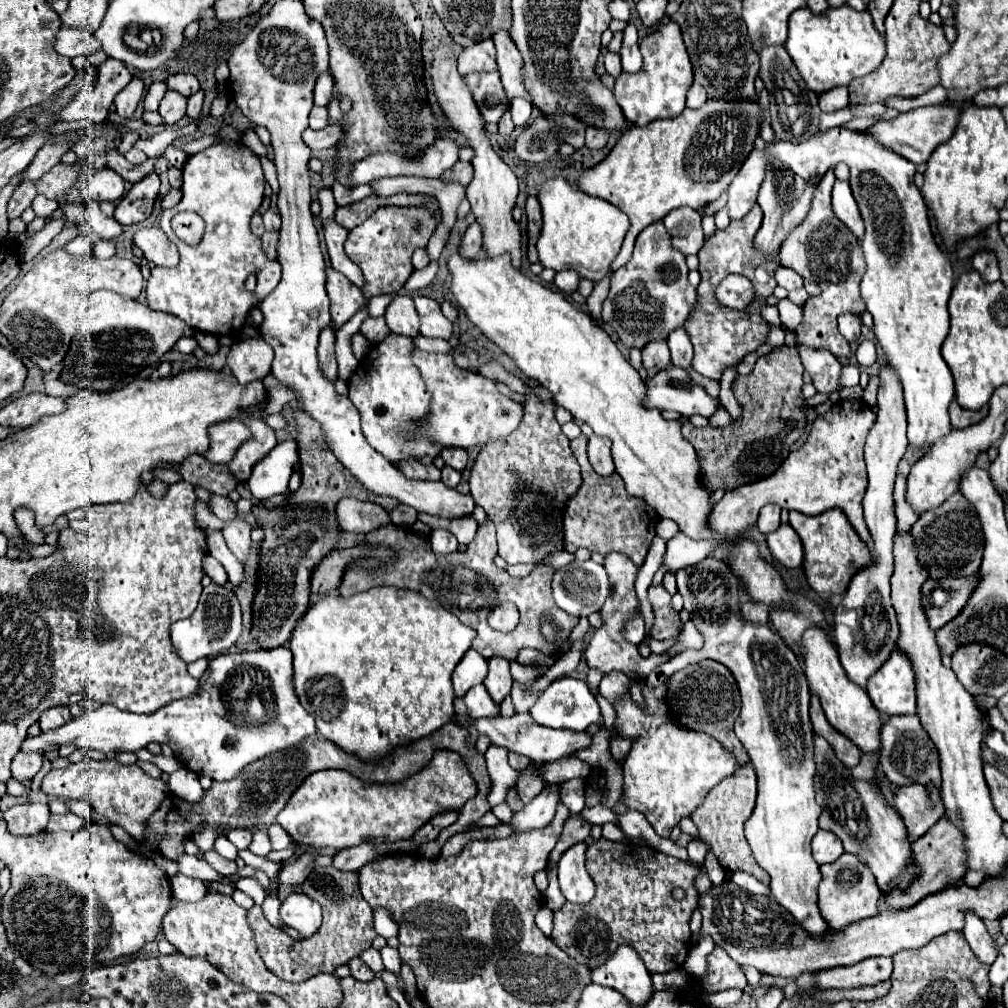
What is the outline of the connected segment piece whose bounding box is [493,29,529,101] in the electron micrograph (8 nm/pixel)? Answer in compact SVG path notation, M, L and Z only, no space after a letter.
M501 29L493 35L493 41L495 41L495 47L497 47L497 69L501 73L503 87L505 87L505 93L507 93L509 101L513 97L529 99L529 95L523 87L523 79L521 79L523 59L521 59L521 53L519 53L517 45L511 39L511 35L505 29Z

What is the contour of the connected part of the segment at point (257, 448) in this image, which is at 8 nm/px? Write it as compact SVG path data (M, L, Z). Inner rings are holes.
M245 417L245 423L247 423L247 427L251 427L251 439L247 439L247 443L243 443L235 451L231 463L225 465L225 467L229 467L231 475L235 475L237 481L247 481L253 465L259 459L263 459L277 445L275 431L263 419Z

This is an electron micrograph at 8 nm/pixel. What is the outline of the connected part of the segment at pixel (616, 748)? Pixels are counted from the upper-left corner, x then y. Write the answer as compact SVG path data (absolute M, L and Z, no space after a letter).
M613 727L608 728L610 739L610 752L615 760L625 759L631 748L631 739L619 739L615 737L615 731Z

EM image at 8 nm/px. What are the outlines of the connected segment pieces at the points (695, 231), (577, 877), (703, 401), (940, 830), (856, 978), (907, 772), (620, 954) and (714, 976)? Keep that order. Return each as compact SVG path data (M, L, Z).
M689 207L675 209L665 215L663 223L665 223L665 227L671 235L673 247L677 251L681 251L683 255L697 255L699 253L699 249L705 243L699 211L689 209Z
M577 843L559 859L561 893L571 903L587 903L595 895L595 883L585 869L585 843Z
M669 367L667 371L657 373L645 381L647 395L643 405L647 409L659 411L677 411L683 417L691 417L695 413L711 417L717 401L705 393L705 389L691 381L685 369Z
M939 819L923 837L919 837L917 841L911 843L913 849L913 857L915 857L915 865L917 865L917 875L915 879L909 883L909 887L893 887L891 893L885 899L885 905L889 909L909 909L915 903L919 903L921 899L939 893L941 889L945 889L945 885L949 881L957 881L961 879L961 875L967 871L965 867L965 851L963 851L963 835L947 823L947 819Z
M869 957L849 967L833 967L813 975L819 989L855 989L887 981L893 971L891 957Z
M895 715L883 723L879 769L893 785L911 785L911 783L925 785L929 781L941 785L937 749L931 743L929 735L923 731L917 715Z
M625 945L619 947L605 965L591 971L591 981L621 991L631 1007L643 1007L655 993L651 987L651 973L645 969L641 957Z
M715 947L715 951L709 955L709 965L707 965L707 977L705 981L699 983L699 993L709 991L725 991L731 987L745 989L747 979L739 963L735 963L721 947Z

